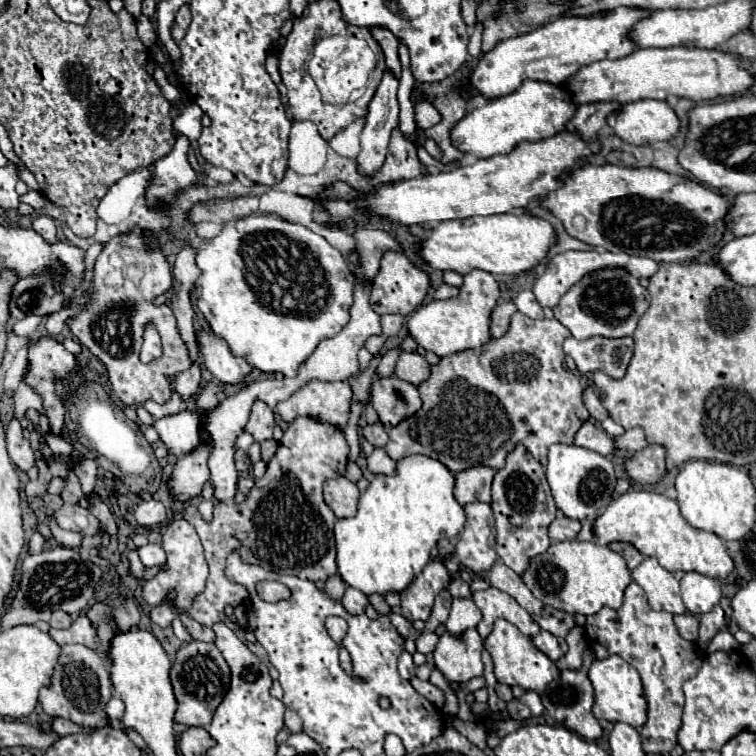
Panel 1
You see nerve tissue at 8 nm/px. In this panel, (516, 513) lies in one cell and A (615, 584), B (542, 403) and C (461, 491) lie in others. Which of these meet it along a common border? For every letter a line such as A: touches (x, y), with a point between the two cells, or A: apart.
A: touches (535, 555)
B: touches (527, 450)
C: touches (490, 486)

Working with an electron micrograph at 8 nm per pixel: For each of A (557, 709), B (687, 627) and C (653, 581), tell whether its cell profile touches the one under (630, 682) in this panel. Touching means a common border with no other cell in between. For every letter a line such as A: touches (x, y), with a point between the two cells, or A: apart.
A: touches (593, 692)
B: apart
C: apart

